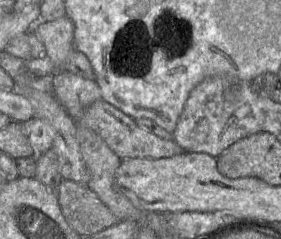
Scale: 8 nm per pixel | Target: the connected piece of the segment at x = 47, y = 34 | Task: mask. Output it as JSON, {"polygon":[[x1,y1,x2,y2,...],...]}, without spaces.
{"polygon":[[67,16,53,21,40,20,33,30,46,48,54,73,64,69,64,63,74,49,74,24]]}

